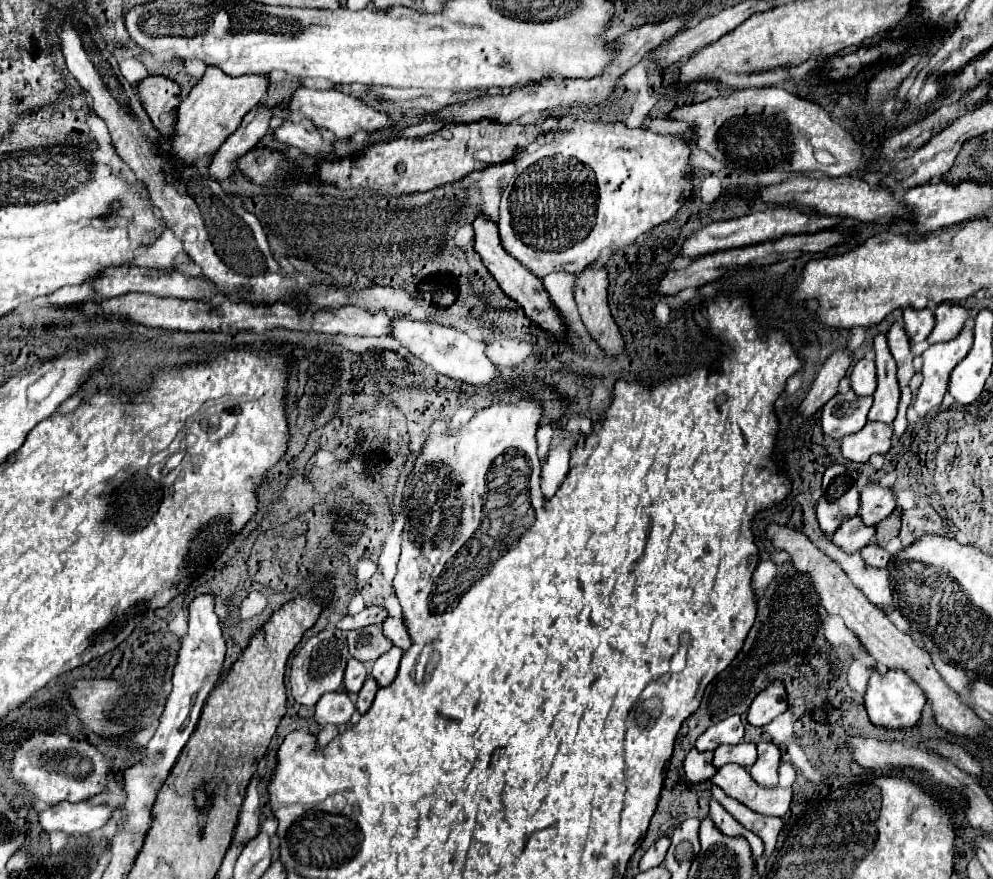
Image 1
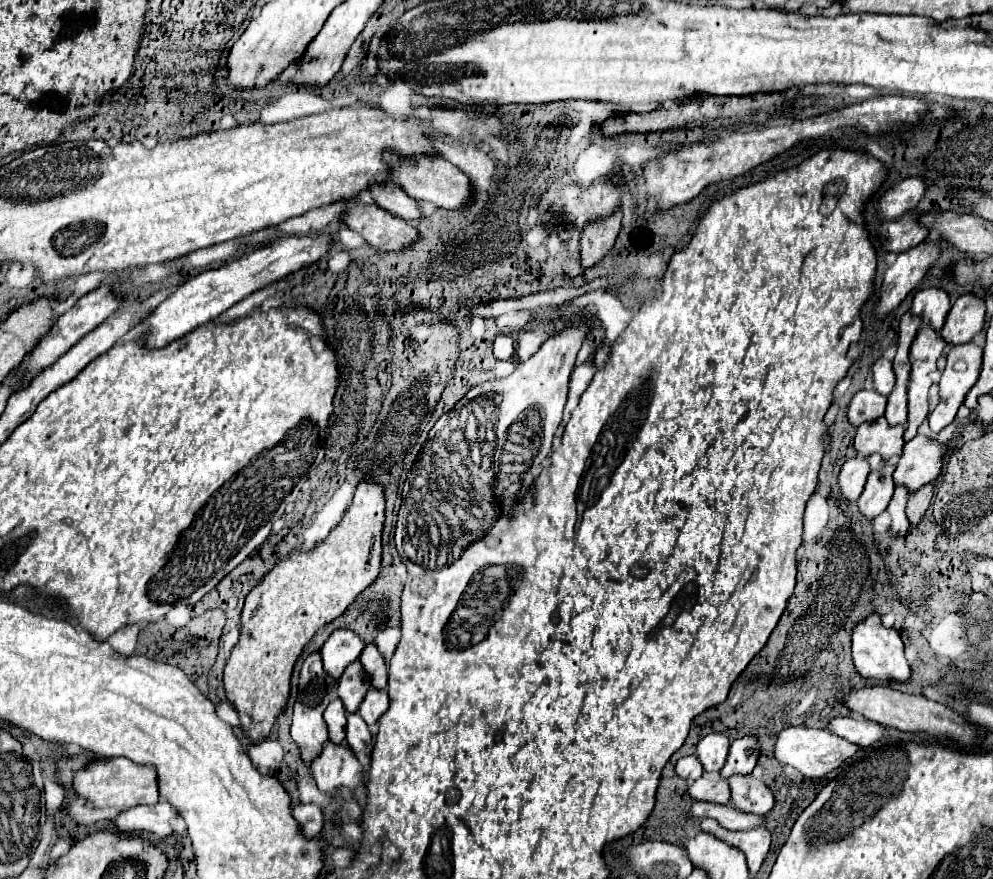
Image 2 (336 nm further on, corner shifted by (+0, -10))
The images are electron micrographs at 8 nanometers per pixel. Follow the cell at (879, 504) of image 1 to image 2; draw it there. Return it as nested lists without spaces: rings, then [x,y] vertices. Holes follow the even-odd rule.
[[[920,434],[914,440],[906,442],[892,476],[894,484],[904,486],[908,494],[920,490],[924,484],[928,484],[940,474],[944,450],[944,444],[932,442]]]

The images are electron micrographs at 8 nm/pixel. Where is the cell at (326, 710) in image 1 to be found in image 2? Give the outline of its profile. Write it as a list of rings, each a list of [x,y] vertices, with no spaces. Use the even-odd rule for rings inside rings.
[[[324,742],[320,754],[312,760],[310,772],[322,792],[332,792],[338,786],[348,786],[356,790],[362,780],[362,766],[358,764],[354,752],[346,744]]]

